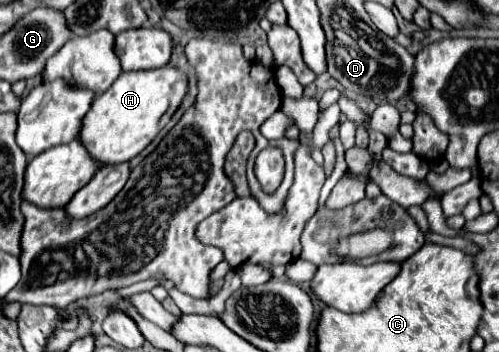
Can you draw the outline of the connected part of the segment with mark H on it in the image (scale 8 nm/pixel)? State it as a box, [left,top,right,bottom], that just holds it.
[81,64,187,164]

